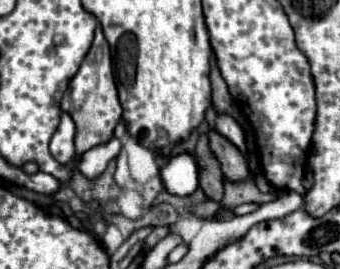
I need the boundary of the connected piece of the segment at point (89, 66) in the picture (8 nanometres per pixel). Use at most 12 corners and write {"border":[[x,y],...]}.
{"border":[[99,25],[63,95],[77,159],[113,137],[121,105]]}

